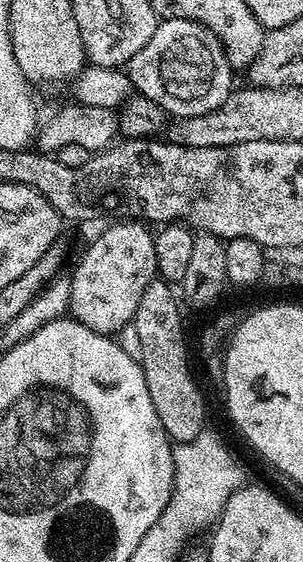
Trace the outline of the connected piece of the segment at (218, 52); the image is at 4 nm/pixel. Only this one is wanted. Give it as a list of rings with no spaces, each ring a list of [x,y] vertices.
[[[165,18],[160,21],[152,35],[151,42],[135,58],[131,58],[127,65],[127,73],[134,89],[140,95],[146,96],[155,102],[170,117],[186,118],[188,116],[205,115],[223,106],[230,92],[235,88],[233,76],[235,70],[229,65],[229,58],[221,39],[207,26],[194,20],[175,20]]]

